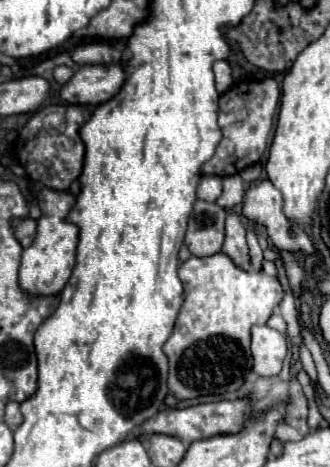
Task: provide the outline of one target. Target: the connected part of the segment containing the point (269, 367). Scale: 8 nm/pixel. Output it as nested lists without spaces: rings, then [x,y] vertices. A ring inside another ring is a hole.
[[[254,326],[250,334],[254,372],[260,376],[276,376],[282,370],[282,362],[288,354],[286,336],[268,326]]]

